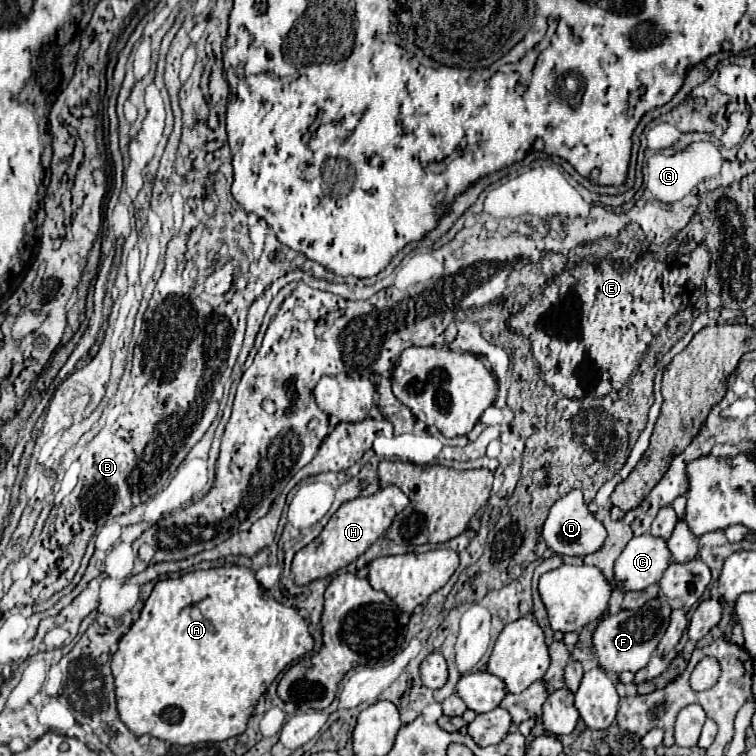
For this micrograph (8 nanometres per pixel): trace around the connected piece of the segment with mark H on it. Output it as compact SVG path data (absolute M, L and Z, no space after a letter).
M398 486L380 488L372 496L360 496L344 502L328 520L318 538L296 552L292 560L292 578L298 586L310 584L312 580L332 576L336 570L346 568L358 556L362 556L392 524L394 516L408 506L408 496Z

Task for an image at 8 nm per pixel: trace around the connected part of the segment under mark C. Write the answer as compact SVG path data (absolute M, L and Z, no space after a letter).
M642 534L632 538L614 566L614 580L622 590L644 590L656 584L670 566L670 550L664 538Z

